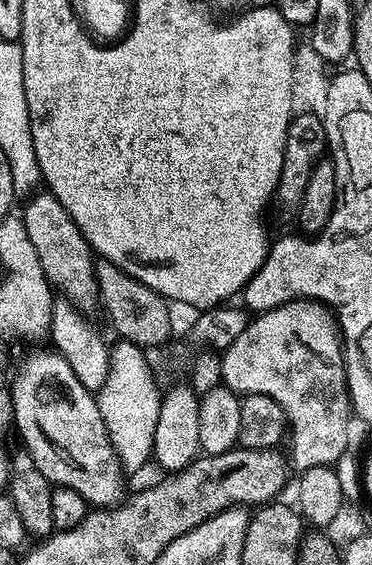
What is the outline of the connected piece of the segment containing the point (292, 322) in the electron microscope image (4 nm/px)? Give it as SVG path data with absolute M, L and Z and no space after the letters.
M296 300L287 302L284 306L278 306L275 310L262 311L258 316L252 317L250 321L248 321L245 332L241 332L241 336L237 336L237 340L233 340L233 344L229 344L229 348L222 351L221 355L223 359L222 385L228 386L229 389L235 391L235 393L240 396L264 394L273 400L277 400L277 404L281 404L281 408L287 417L289 442L291 438L291 454L289 453L289 458L293 463L294 469L296 466L296 471L302 472L309 468L335 464L341 454L348 450L347 425L353 422L353 407L351 404L351 396L347 392L347 368L343 361L341 331L337 325L337 319L334 313L332 313L328 307L324 306L322 302L316 302L314 300Z

